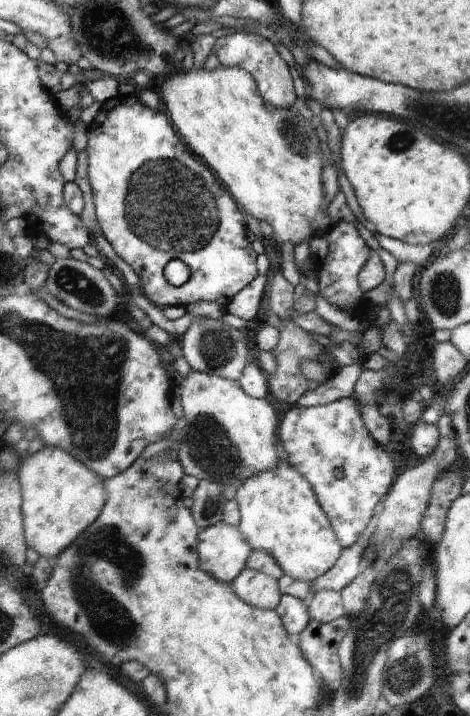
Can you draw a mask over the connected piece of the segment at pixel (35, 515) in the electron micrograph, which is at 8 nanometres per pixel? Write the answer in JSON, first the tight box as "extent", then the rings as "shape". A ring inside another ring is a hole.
{"extent":[16,446,107,561],"shape":[[[45,446],[34,454],[24,455],[16,471],[22,486],[25,542],[39,556],[52,561],[100,516],[107,499],[104,478],[62,448],[54,446]]]}

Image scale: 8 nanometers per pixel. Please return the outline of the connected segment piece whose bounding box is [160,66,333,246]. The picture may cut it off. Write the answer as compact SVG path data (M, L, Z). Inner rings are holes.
M193 66L189 71L182 70L179 67L175 71L172 71L169 75L165 76L165 79L161 86L160 99L166 104L166 110L168 110L167 116L179 136L183 139L185 144L189 147L191 152L194 152L198 158L206 160L206 164L218 174L218 178L222 180L222 184L226 186L226 190L232 192L232 196L236 198L236 202L240 202L244 206L244 212L248 212L250 216L254 216L256 220L260 222L268 222L272 226L273 238L280 245L284 242L290 242L290 244L300 244L302 240L313 237L320 231L327 231L332 225L332 221L324 215L324 190L322 190L322 168L324 155L320 149L320 142L323 140L321 131L316 131L311 125L310 120L306 120L302 115L296 111L296 109L281 109L272 108L268 110L265 100L259 93L256 82L244 68L238 66L220 66L214 70L207 70L206 68L198 68Z

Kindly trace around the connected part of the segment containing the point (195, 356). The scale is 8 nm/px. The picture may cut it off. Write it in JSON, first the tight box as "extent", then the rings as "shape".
{"extent":[182,318,248,380],"shape":[[[194,318],[182,338],[182,354],[191,370],[208,372],[222,378],[238,380],[247,365],[248,342],[244,330],[238,330],[220,319]]]}

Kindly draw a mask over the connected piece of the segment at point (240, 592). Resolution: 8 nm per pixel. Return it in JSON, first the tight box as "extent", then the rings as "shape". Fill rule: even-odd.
{"extent":[230,567,283,610],"shape":[[[245,567],[230,584],[240,600],[264,610],[275,609],[283,597],[276,578],[248,567]]]}

